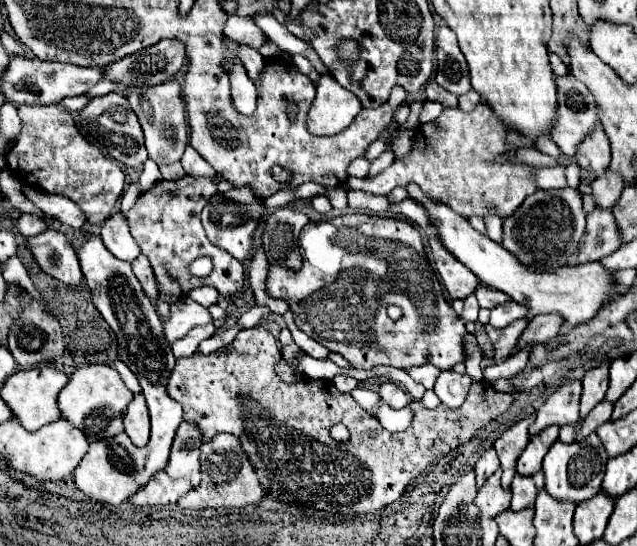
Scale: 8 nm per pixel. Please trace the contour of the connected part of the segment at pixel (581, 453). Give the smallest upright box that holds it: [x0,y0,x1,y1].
[543,433,607,505]

